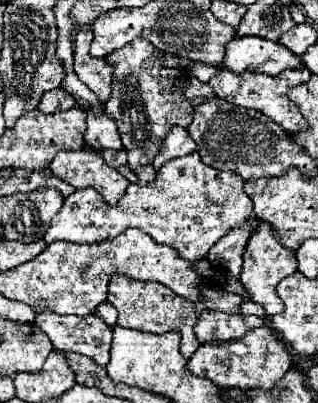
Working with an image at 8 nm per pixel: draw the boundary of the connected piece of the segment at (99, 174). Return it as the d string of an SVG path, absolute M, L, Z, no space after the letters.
M88 150L58 152L50 168L54 176L74 188L96 188L106 204L118 204L130 186L126 176L122 176L116 168L110 168L102 156Z

